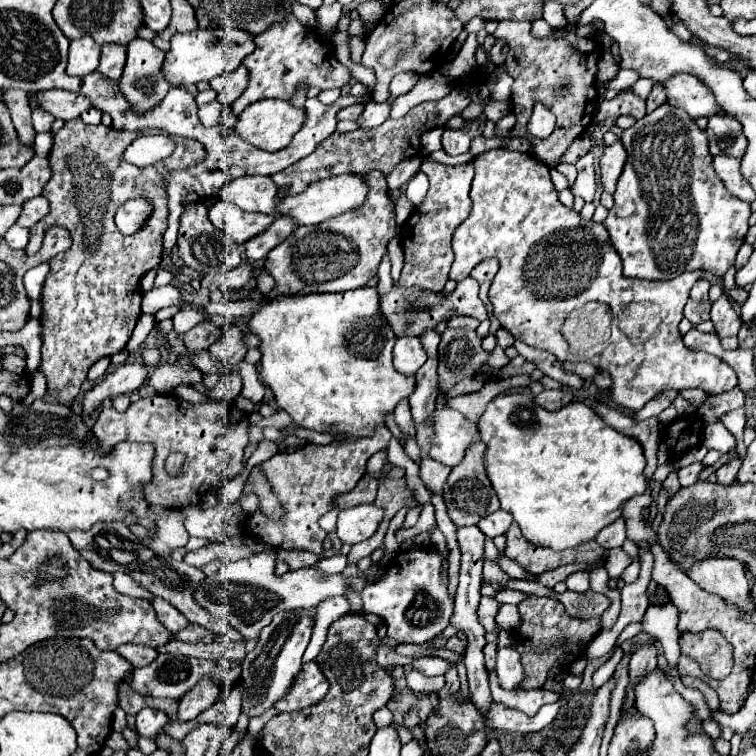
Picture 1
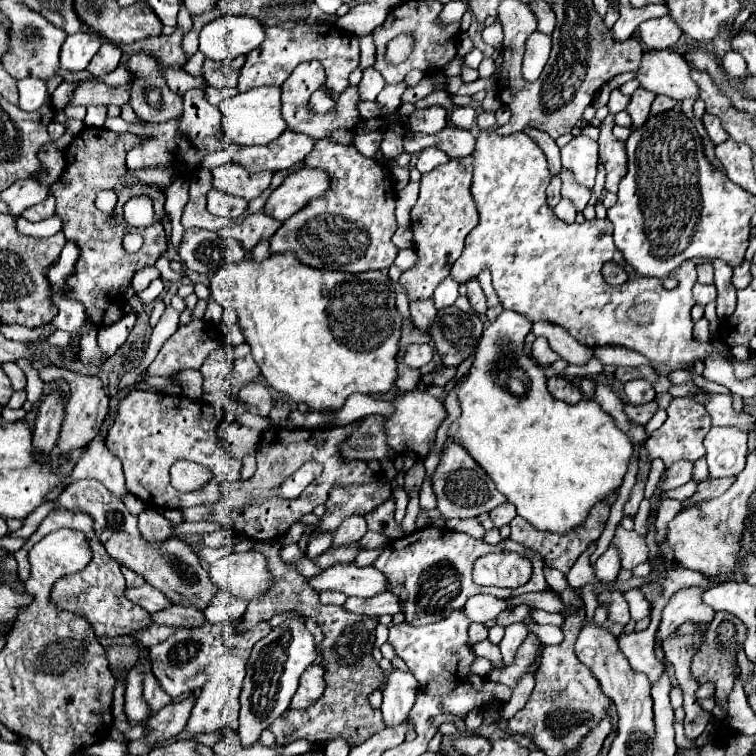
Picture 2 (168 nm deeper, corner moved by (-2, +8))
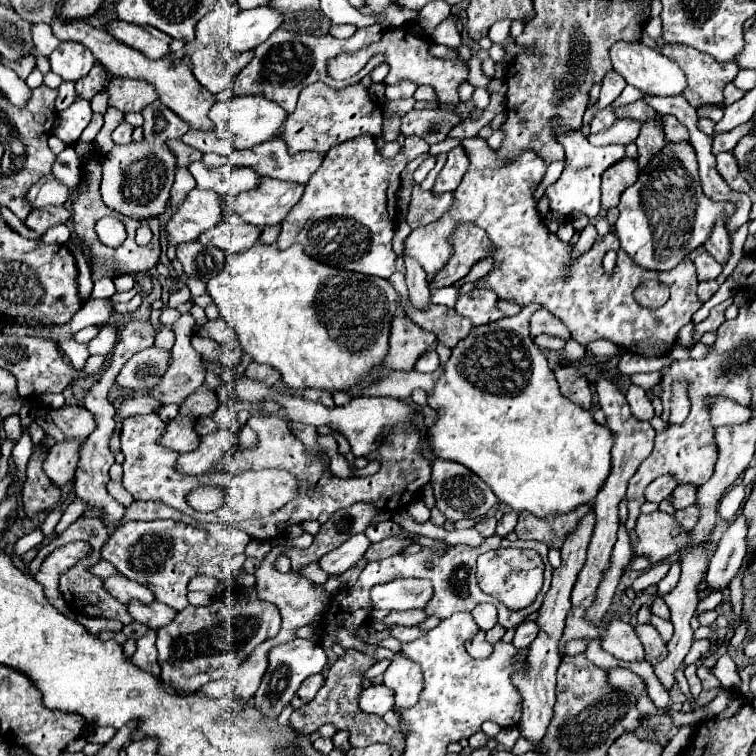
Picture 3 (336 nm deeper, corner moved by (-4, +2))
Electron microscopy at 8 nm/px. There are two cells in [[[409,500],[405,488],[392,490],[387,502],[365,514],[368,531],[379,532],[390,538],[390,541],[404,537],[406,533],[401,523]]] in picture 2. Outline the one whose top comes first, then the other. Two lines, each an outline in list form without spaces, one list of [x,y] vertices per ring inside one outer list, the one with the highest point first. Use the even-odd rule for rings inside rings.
[[[405,488],[392,490],[391,497],[395,501],[394,519],[397,523],[401,524],[404,516],[406,515],[405,513],[410,499],[408,498]]]
[[[390,497],[387,502],[384,502],[381,506],[377,506],[377,508],[374,508],[374,510],[364,516],[368,531],[379,532],[390,538],[390,541],[397,540],[406,535],[402,525],[394,519],[394,502],[393,498]]]

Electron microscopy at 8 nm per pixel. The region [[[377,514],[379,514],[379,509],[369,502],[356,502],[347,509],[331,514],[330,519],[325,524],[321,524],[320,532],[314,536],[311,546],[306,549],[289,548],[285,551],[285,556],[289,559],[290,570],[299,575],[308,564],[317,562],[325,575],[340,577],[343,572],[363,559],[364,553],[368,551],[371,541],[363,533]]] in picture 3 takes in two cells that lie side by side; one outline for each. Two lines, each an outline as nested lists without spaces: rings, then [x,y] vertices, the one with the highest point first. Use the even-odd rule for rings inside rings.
[[[356,502],[347,509],[331,514],[330,519],[321,524],[320,532],[314,536],[311,546],[306,549],[289,548],[285,551],[290,570],[296,575],[301,574],[301,570],[308,564],[318,563],[320,558],[343,544],[345,539],[364,533],[377,514],[379,509],[369,502]]]
[[[354,534],[345,539],[344,543],[340,544],[335,550],[320,558],[317,564],[320,564],[321,570],[324,570],[325,575],[340,577],[343,572],[346,572],[360,559],[363,559],[370,543],[370,539],[365,534]]]

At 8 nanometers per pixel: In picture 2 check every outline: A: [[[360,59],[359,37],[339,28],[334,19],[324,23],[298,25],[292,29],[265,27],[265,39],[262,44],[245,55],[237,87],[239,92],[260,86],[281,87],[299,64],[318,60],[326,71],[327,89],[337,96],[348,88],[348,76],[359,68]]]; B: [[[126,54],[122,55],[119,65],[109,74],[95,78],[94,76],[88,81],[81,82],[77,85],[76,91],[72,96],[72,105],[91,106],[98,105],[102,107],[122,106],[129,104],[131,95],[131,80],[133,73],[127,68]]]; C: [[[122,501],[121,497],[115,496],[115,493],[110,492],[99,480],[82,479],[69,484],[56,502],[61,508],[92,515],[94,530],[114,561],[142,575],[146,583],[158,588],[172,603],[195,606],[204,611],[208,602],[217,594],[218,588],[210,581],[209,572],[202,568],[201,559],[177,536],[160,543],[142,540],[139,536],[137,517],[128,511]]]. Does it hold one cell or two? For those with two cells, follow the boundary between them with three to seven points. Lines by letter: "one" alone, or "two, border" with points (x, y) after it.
A: one
B: two, border (89, 80), (102, 81), (109, 85), (129, 84)
C: one

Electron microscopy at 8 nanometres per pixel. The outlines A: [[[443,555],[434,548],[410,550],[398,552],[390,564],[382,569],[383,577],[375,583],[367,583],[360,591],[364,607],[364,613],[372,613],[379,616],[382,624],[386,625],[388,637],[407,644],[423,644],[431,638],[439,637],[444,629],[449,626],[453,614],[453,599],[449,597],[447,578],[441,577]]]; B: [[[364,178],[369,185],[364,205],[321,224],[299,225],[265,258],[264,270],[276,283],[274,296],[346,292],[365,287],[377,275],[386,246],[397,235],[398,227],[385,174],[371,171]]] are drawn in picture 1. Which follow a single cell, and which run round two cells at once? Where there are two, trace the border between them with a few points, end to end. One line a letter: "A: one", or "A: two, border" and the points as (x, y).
A: one
B: one

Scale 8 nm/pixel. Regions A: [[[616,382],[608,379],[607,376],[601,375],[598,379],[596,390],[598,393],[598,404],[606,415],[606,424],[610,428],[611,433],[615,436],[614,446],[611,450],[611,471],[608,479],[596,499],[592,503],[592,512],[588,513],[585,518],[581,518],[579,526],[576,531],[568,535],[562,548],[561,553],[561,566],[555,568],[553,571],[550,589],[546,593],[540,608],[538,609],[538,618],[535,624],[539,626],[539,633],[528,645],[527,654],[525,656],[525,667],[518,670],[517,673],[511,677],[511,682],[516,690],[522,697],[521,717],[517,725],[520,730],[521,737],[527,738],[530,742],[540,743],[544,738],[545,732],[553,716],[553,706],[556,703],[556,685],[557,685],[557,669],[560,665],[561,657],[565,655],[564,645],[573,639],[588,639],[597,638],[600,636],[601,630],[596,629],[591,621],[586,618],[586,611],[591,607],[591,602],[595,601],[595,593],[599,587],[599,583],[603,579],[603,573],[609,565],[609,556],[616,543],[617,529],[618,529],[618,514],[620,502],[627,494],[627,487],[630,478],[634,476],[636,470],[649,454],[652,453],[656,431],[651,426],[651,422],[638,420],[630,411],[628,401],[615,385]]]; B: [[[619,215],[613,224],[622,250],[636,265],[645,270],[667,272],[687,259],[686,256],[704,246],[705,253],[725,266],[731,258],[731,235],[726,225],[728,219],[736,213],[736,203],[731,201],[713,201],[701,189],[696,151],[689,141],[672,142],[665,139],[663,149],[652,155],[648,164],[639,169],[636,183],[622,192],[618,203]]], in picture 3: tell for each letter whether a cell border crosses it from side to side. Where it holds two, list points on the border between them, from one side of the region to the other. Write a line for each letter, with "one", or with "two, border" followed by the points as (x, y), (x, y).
A: two, border (592, 512), (593, 529), (583, 565), (570, 592), (570, 608), (558, 644), (562, 655)
B: two, border (725, 226), (718, 222), (704, 245)

